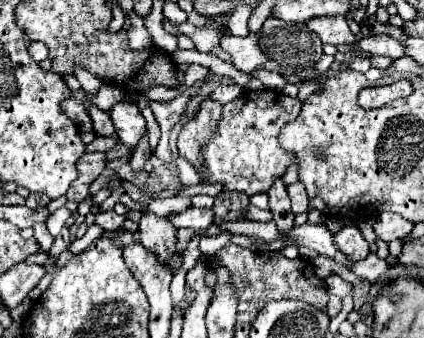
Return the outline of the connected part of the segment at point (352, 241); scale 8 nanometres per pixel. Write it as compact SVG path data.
M350 221L346 223L336 235L334 235L334 243L338 245L338 249L342 253L346 253L352 261L364 259L370 253L370 245L368 241L362 237L360 229Z

